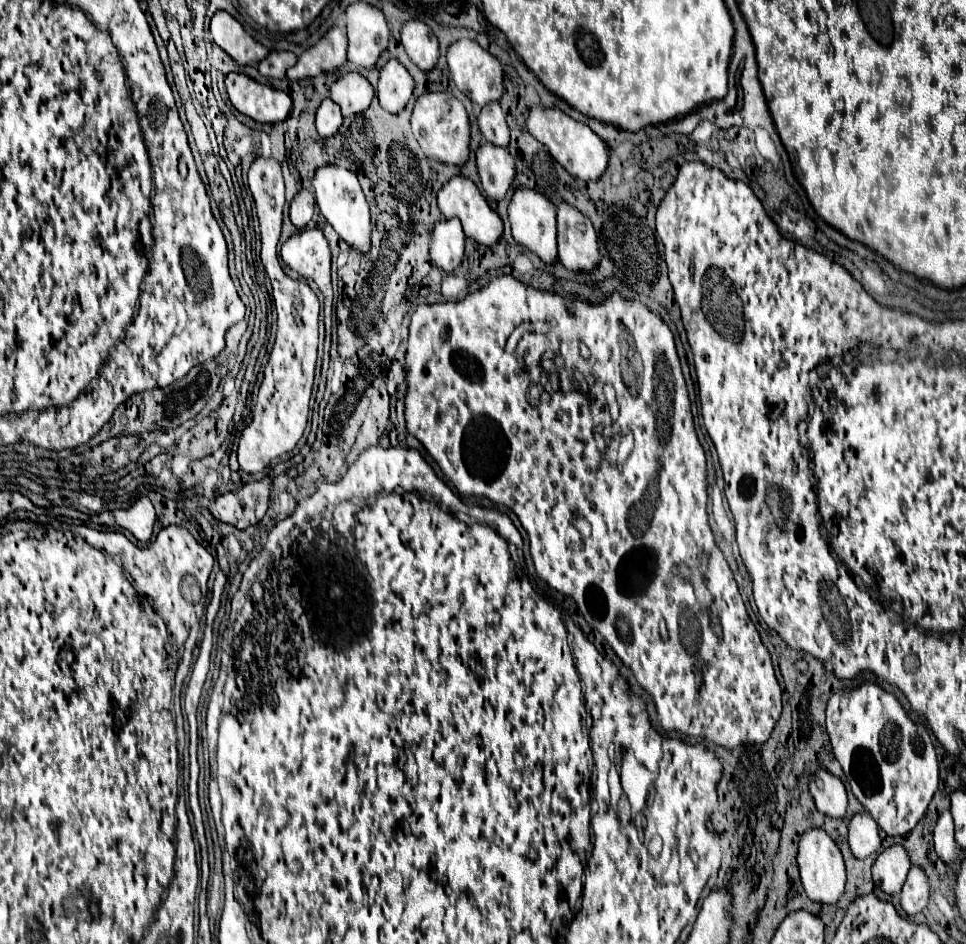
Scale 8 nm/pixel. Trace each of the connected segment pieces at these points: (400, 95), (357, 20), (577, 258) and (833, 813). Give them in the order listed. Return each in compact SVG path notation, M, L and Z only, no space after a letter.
M389 59L381 69L377 85L377 99L381 107L389 113L399 113L411 99L413 89L415 81L409 71L397 59Z
M357 1L347 7L347 35L347 59L359 67L371 69L389 47L391 29L381 9Z
M567 203L557 205L557 241L559 261L569 271L589 273L599 265L601 253L589 217Z
M817 769L809 779L809 793L815 807L829 817L847 817L847 793L841 779L827 769Z

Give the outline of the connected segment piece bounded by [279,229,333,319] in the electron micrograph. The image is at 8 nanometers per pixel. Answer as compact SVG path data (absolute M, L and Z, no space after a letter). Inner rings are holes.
M305 229L291 235L279 251L281 259L303 279L317 283L325 301L325 317L331 315L333 289L331 289L331 251L321 229Z

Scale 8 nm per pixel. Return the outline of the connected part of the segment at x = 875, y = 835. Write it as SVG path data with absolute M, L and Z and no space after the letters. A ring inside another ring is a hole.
M865 811L865 813L855 813L847 819L847 841L849 847L853 851L855 857L863 859L863 857L873 857L883 845L881 845L881 837L879 837L879 827L873 821L873 817Z

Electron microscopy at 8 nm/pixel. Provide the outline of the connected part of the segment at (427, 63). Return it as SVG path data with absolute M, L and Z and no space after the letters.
M417 19L407 21L401 29L401 45L421 71L431 71L435 67L439 59L439 43L425 23Z

